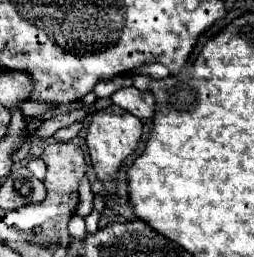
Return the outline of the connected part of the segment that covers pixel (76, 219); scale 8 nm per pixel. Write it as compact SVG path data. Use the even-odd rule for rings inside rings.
M72 215L70 223L68 223L68 231L72 237L84 237L86 235L86 225L84 219L80 215Z

